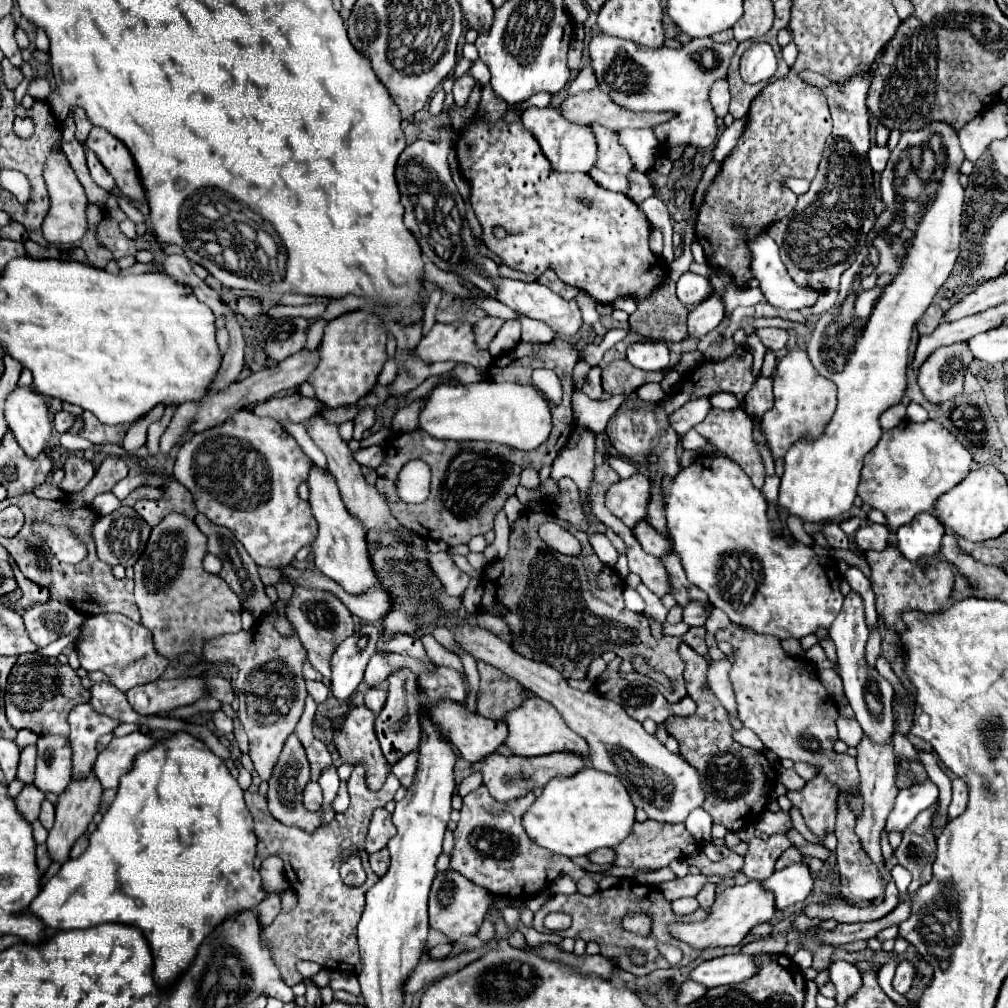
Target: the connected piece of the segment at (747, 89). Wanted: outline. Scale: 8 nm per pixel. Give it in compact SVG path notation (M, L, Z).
M739 44L739 48L735 50L733 58L731 58L731 66L729 66L729 90L731 95L731 101L729 106L729 114L739 120L739 118L745 118L747 110L749 110L749 104L751 100L761 92L761 88L765 84L745 84L741 78L739 78L739 58L741 54L747 50L747 44Z

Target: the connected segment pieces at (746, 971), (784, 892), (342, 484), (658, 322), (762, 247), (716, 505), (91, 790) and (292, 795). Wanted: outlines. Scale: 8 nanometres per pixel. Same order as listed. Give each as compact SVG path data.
M729 954L707 960L693 970L691 980L705 984L707 988L723 984L739 984L753 978L759 972L759 962L751 954Z
M805 862L791 864L785 870L773 872L771 878L761 880L763 888L775 894L777 910L785 910L797 902L803 902L813 888L813 878Z
M313 416L305 422L309 436L313 438L313 442L323 450L323 454L327 456L327 470L333 474L341 498L345 502L345 506L349 508L349 514L353 518L357 518L357 522L365 528L365 530L399 530L401 524L397 522L397 518L391 514L389 504L387 504L387 496L381 494L375 486L369 486L361 474L361 466L355 462L347 442L343 442L343 438L339 436L339 426L337 424L327 424L321 416Z
M665 278L647 298L635 298L637 310L629 316L631 330L639 332L641 336L647 336L651 340L659 342L681 342L687 334L687 308L677 300L675 296L675 282L671 278Z
M763 232L759 238L753 238L749 250L753 258L751 272L759 280L765 300L771 306L785 310L801 310L817 302L817 290L797 286L785 272L785 266L779 258L779 248L767 232Z
M701 456L689 468L681 468L679 476L665 478L667 492L665 516L673 550L679 554L683 568L693 584L697 584L715 608L721 608L731 622L747 626L757 634L771 634L781 640L803 638L819 628L829 628L843 606L841 580L843 574L835 560L825 558L825 568L815 550L803 542L789 544L783 536L781 520L771 522L767 516L767 500L753 486L749 476L729 458Z
M89 772L85 778L81 780L73 780L65 792L59 794L59 800L55 804L55 810L57 810L57 816L55 816L55 824L53 828L49 830L49 838L47 838L47 848L49 848L49 854L53 860L57 862L67 862L69 860L69 850L71 846L75 844L75 840L79 836L85 834L89 822L93 820L97 808L99 808L99 800L101 800L101 782L97 780L97 776L93 776L93 772Z
M293 734L289 736L289 740L285 742L285 748L281 752L281 760L277 762L277 768L273 770L273 776L269 780L269 812L283 822L285 826L297 826L305 832L313 832L319 826L319 812L307 812L307 808L303 806L303 790L309 782L309 762L305 756L305 750L299 742L299 738Z

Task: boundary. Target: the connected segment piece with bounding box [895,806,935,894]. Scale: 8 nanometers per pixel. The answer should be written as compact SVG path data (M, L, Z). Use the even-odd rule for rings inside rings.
M929 806L923 810L905 830L903 830L903 842L895 856L899 858L899 864L907 868L913 874L913 882L909 886L909 892L917 892L919 886L927 884L933 878L931 864L935 856L935 836L931 830L935 808Z

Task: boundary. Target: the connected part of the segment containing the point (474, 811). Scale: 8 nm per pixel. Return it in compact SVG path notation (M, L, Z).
M479 786L471 794L463 798L461 808L461 820L455 828L455 850L451 858L451 868L461 872L467 880L475 882L477 886L483 886L495 896L503 896L507 900L527 900L539 890L547 890L549 882L553 882L557 876L567 874L573 880L579 880L581 876L591 876L595 882L603 878L599 872L585 872L579 866L575 866L567 856L557 856L555 852L549 852L545 848L537 848L523 830L521 814L525 814L525 808L535 800L533 792L527 792L525 796L519 796L511 802L497 802L489 794L485 786Z

